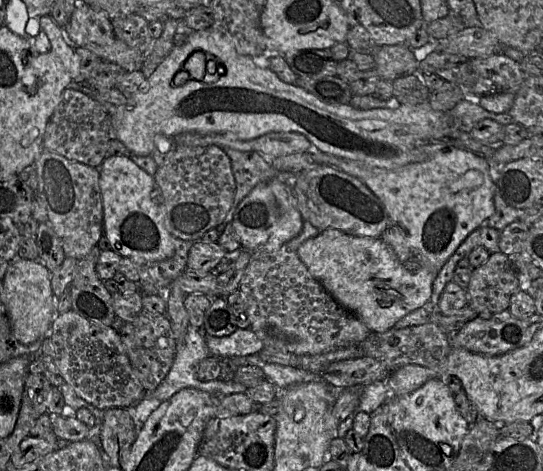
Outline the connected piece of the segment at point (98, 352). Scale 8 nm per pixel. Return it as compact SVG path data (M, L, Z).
M72 309L54 319L48 333L54 345L53 362L75 393L100 410L129 408L146 396L120 333L109 326L91 323Z

